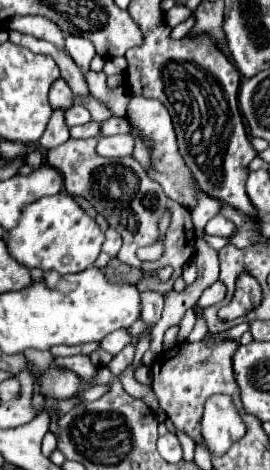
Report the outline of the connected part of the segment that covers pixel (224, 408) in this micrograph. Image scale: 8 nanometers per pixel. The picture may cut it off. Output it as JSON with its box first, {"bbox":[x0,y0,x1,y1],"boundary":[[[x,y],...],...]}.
{"bbox":[203,396,246,454],"boundary":[[[210,396],[204,404],[203,429],[208,429],[208,445],[214,454],[226,452],[232,442],[246,434],[246,428],[230,400],[230,396]]]}

